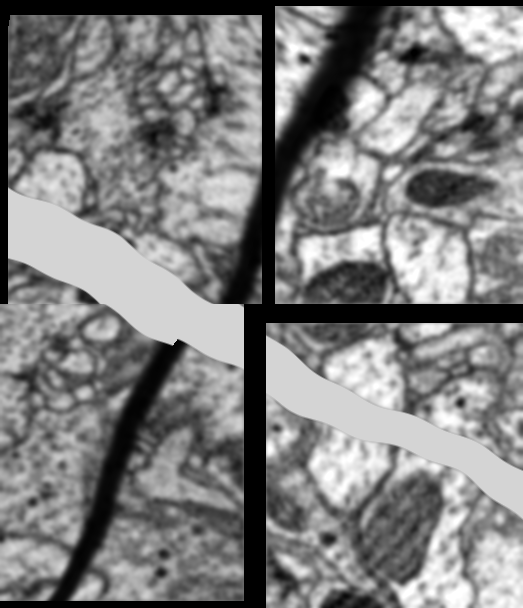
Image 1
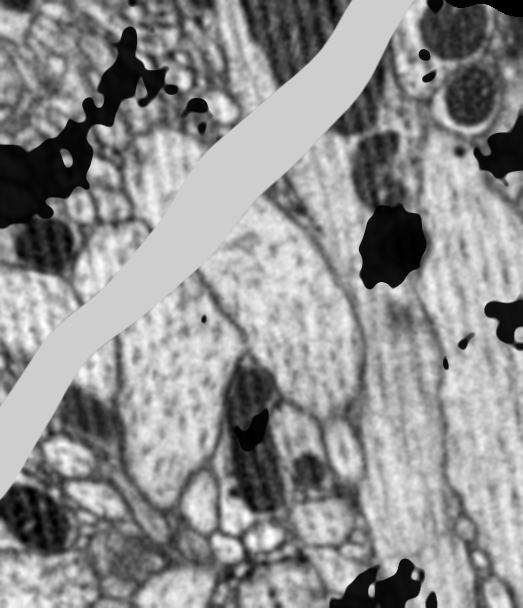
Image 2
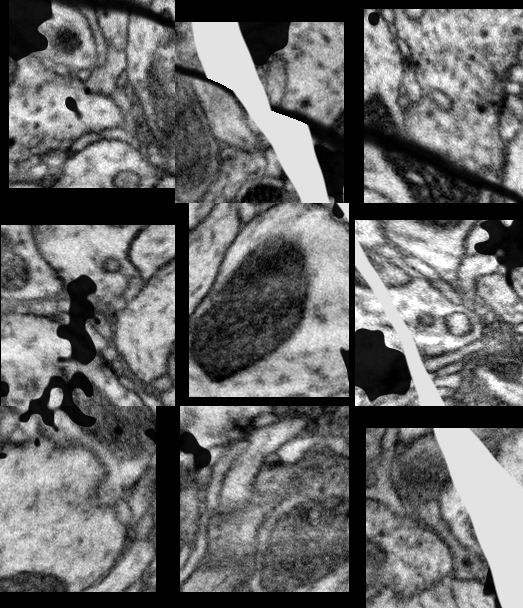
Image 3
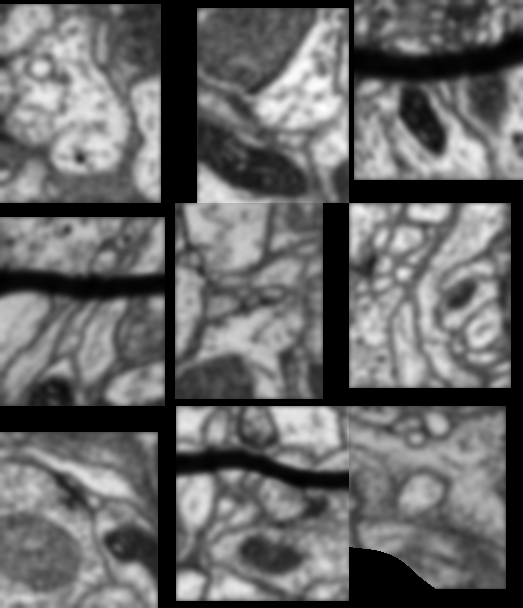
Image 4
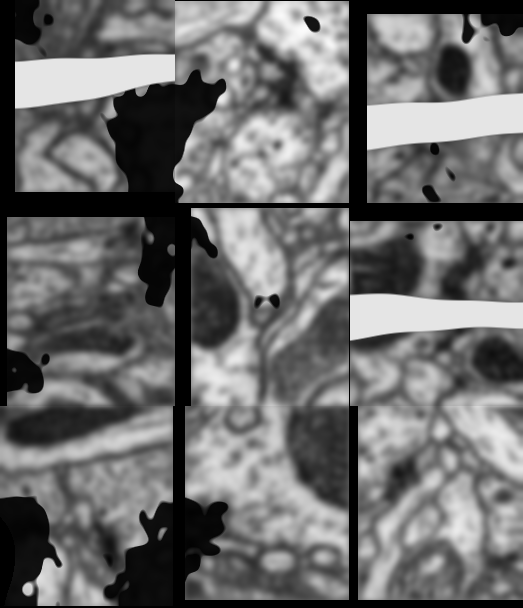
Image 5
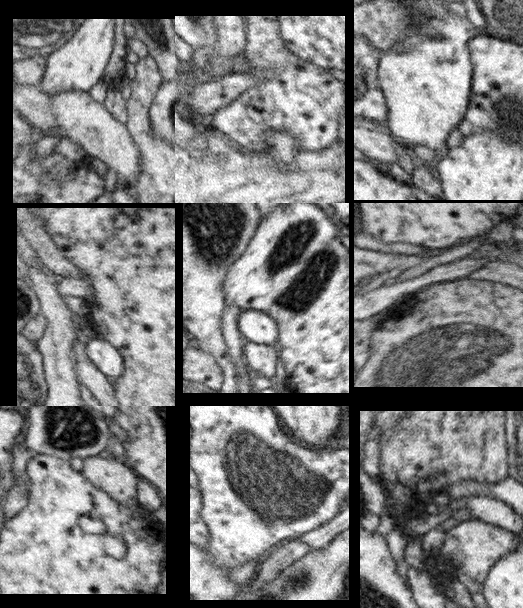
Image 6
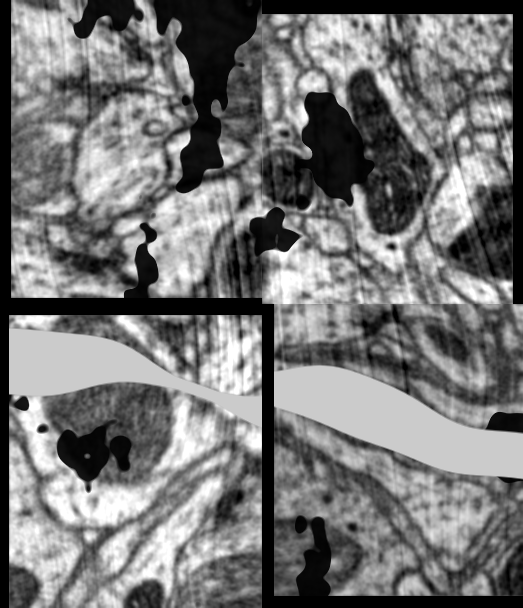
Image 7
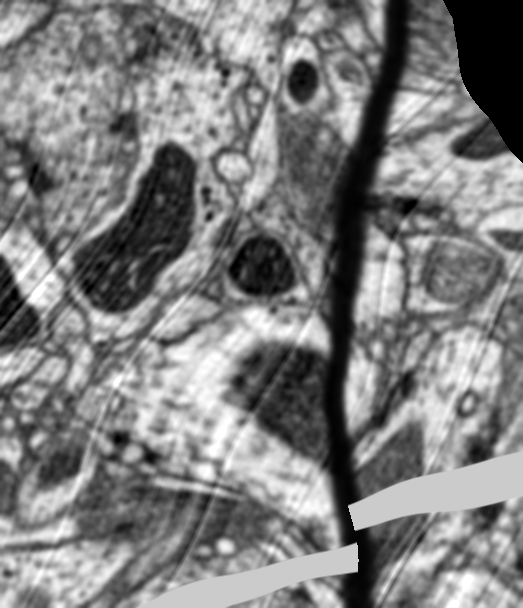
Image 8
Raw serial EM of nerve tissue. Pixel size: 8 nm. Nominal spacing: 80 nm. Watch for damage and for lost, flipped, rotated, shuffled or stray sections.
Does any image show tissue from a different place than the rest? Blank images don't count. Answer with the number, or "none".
2

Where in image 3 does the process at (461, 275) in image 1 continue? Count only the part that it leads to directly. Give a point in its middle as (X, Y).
(73, 238)

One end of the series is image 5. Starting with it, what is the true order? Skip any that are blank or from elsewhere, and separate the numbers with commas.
5, 3, 8, 7, 6, 4, 1

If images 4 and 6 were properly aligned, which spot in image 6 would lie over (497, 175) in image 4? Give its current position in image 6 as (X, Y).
(206, 287)

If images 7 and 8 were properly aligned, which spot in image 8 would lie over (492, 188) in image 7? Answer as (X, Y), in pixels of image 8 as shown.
(3, 274)

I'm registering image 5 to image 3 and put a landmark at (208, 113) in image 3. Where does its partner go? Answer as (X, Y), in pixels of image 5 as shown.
(333, 196)

